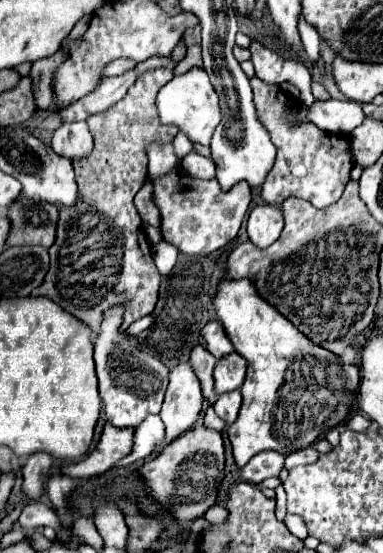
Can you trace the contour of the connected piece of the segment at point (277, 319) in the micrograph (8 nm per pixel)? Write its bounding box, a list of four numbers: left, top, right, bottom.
[212,277,358,467]

